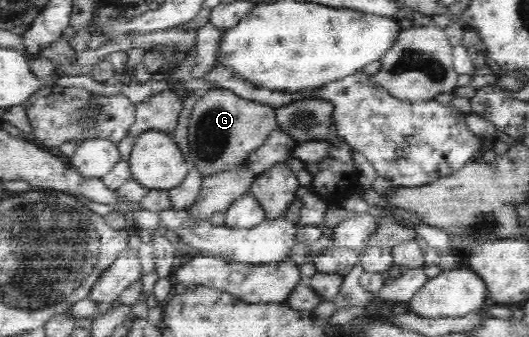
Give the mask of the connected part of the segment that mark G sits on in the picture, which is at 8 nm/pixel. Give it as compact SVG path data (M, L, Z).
M211 89L201 93L190 115L188 123L188 161L196 168L203 178L215 172L225 172L226 169L235 168L249 160L249 154L255 152L268 138L272 130L277 127L276 112L272 106L259 102L245 100L237 93L225 89Z

